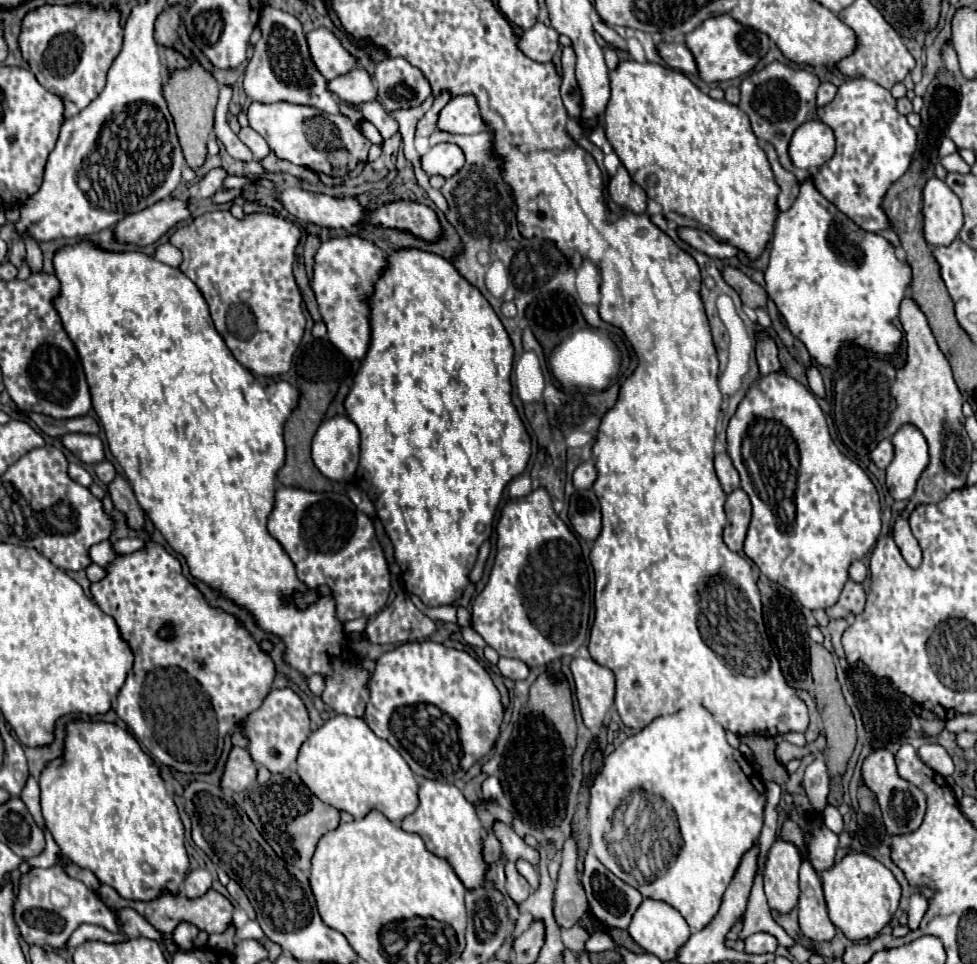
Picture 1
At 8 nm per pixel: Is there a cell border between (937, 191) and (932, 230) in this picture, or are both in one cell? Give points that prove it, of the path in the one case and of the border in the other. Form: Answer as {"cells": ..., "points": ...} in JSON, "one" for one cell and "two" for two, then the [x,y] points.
{"cells":"one","points":[[941,221]]}

